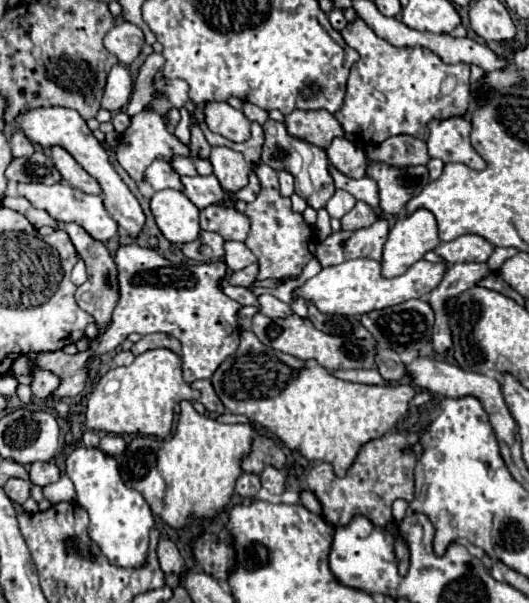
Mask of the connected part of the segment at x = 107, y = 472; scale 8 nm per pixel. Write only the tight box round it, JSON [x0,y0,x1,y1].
[67,447,155,567]

